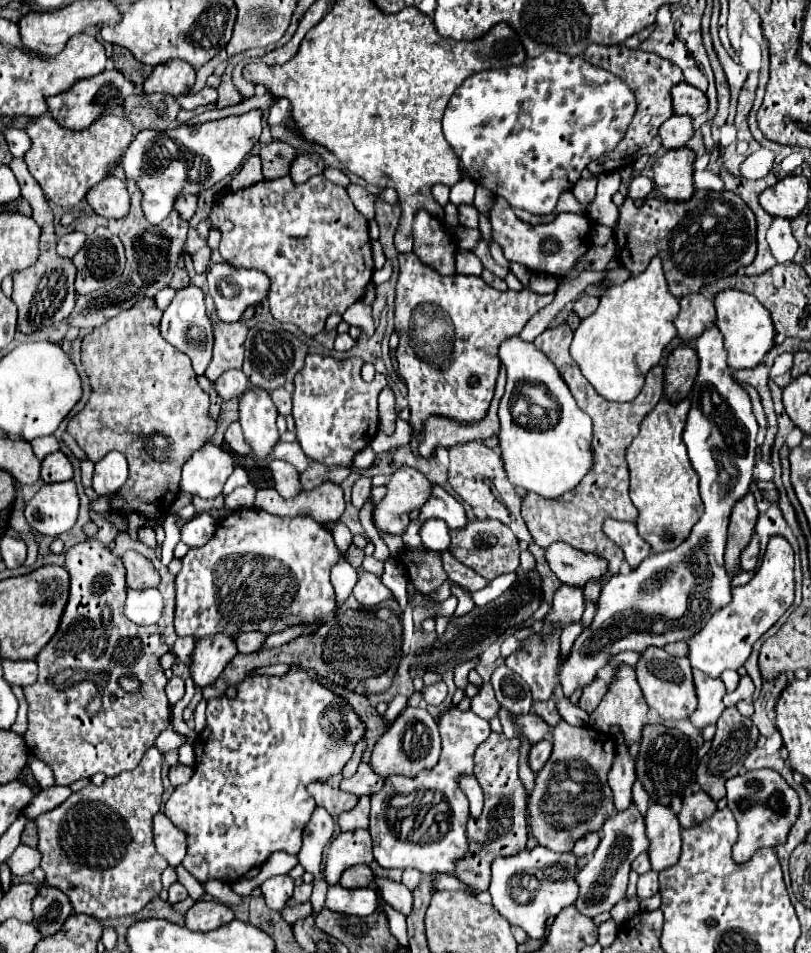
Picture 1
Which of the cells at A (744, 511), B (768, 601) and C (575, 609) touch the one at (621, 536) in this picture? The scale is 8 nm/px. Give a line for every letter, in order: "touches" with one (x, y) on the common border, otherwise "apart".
A: apart
B: apart
C: apart

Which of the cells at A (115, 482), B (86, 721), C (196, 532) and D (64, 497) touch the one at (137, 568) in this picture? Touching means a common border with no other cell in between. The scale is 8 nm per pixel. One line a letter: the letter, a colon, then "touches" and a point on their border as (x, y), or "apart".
A: apart
B: touches (125, 572)
C: apart
D: apart

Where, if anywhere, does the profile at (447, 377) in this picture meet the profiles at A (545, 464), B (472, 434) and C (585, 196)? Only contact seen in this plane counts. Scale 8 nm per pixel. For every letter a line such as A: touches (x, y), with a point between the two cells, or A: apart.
A: touches (501, 344)
B: touches (476, 421)
C: apart

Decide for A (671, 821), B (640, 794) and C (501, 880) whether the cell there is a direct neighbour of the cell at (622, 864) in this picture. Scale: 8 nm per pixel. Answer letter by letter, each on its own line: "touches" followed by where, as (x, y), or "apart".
A: touches (645, 833)
B: touches (638, 808)
C: touches (578, 887)

